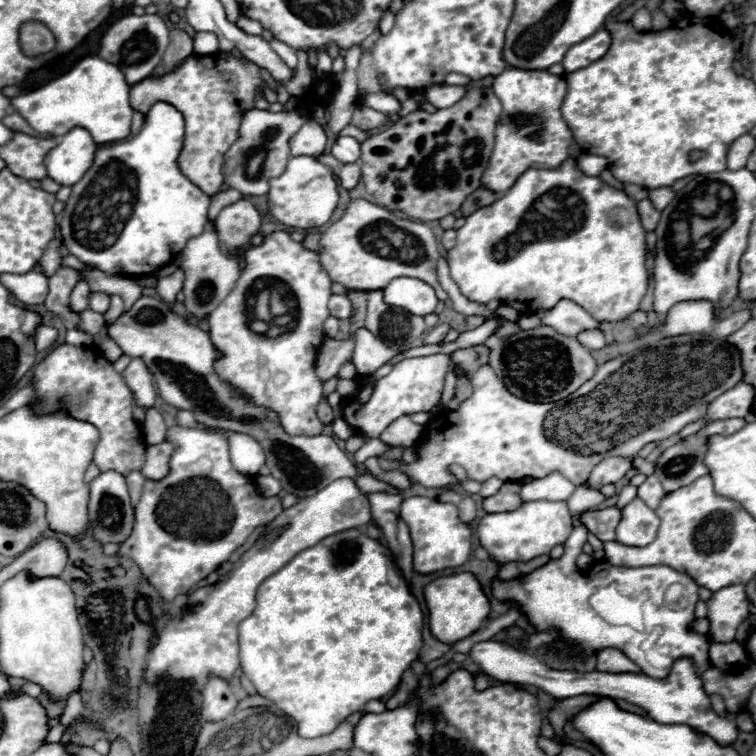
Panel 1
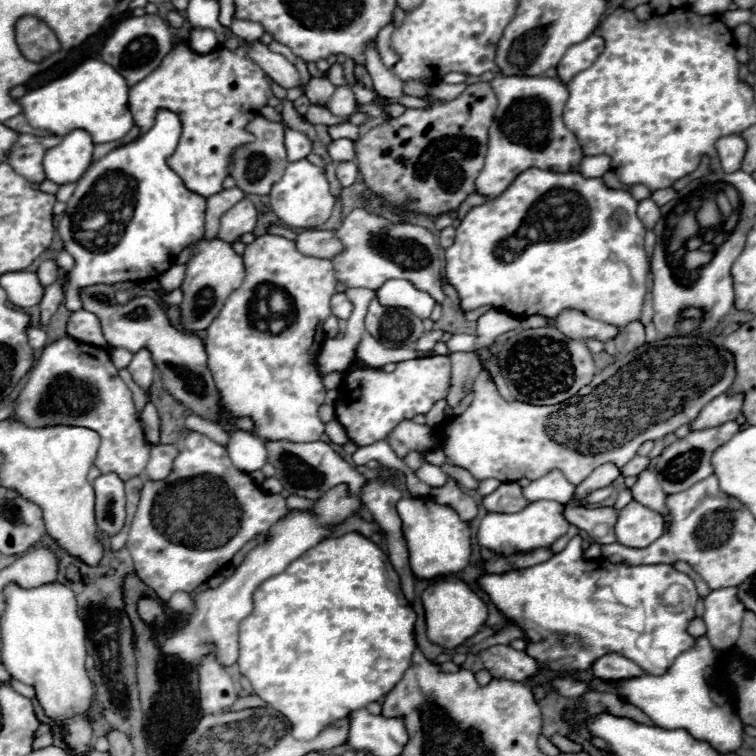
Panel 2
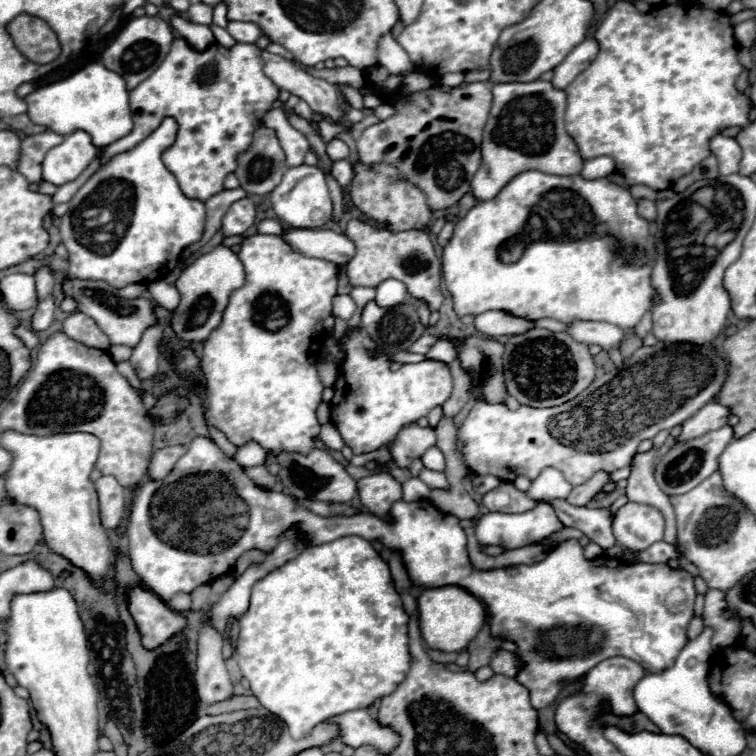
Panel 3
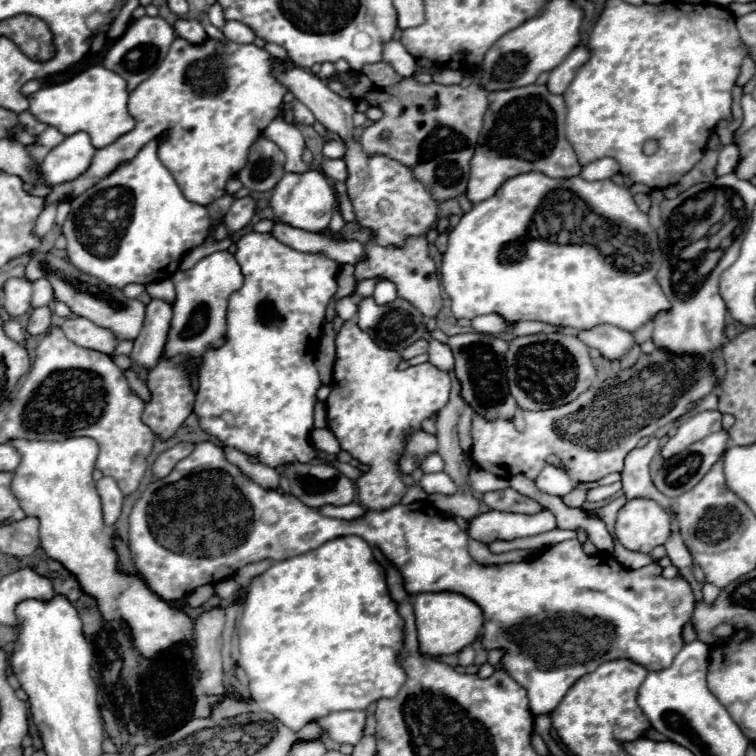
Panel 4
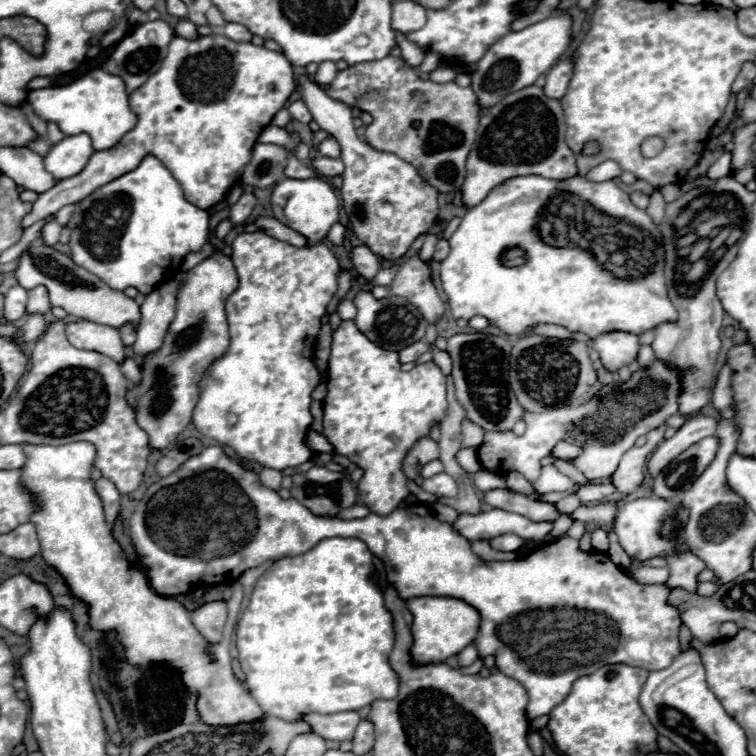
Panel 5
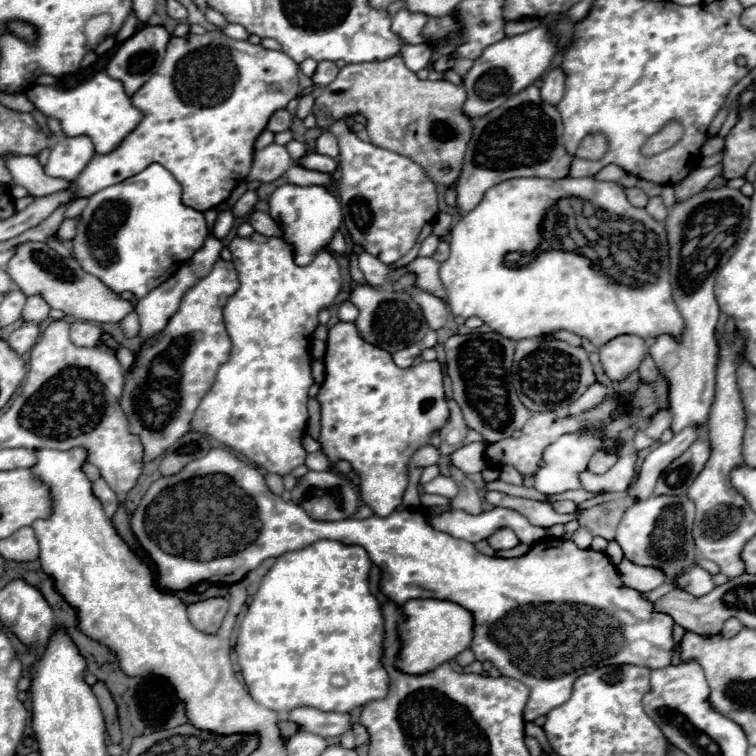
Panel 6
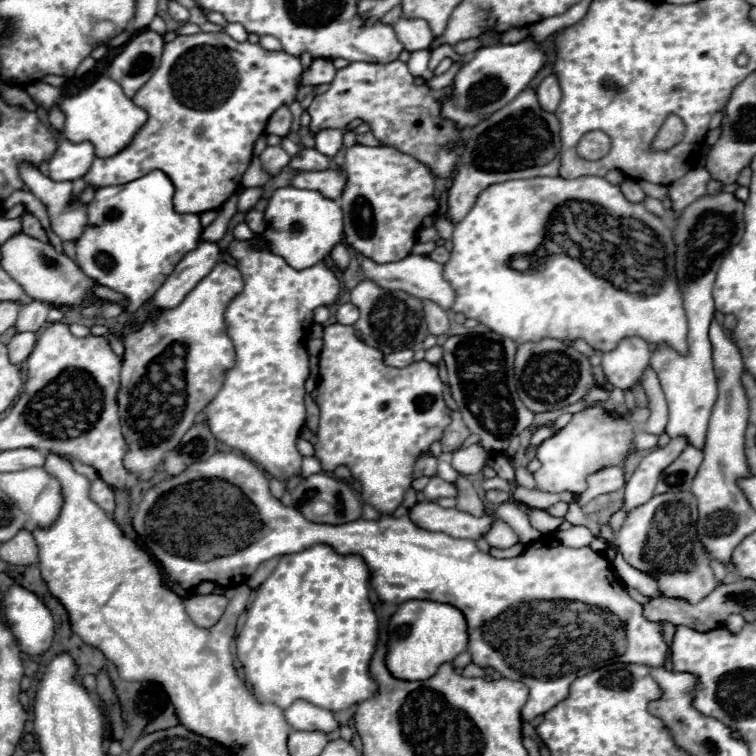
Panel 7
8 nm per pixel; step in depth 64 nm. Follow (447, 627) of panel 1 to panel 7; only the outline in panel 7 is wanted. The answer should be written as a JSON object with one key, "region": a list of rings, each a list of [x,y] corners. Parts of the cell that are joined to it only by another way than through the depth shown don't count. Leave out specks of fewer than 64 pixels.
{"region":[[[408,600],[398,606],[390,620],[388,670],[402,680],[426,680],[436,674],[438,666],[452,662],[468,646],[468,626],[464,614],[452,606],[432,600]]]}

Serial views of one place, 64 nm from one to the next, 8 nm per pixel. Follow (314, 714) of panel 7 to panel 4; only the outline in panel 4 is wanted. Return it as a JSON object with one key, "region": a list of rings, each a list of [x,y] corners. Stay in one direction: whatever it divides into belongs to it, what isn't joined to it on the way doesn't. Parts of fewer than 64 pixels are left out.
{"region":[[[334,712],[318,720],[318,724],[324,728],[326,736],[330,736],[334,742],[340,744],[358,744],[364,736],[366,726],[366,712]]]}

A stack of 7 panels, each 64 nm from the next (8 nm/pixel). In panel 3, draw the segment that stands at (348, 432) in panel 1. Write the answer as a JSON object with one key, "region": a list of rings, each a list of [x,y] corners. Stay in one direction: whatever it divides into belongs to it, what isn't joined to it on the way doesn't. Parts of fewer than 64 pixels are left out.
{"region":[[[328,422],[328,424],[322,426],[320,440],[322,440],[330,450],[342,450],[342,446],[344,446],[342,436],[340,436],[340,432],[336,430],[336,426],[334,426],[332,422]]]}

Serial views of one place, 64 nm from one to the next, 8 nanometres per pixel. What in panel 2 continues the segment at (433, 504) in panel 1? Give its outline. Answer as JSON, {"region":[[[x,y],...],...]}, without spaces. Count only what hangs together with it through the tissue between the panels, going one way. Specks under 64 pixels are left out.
{"region":[[[418,496],[418,498],[402,498],[398,502],[398,514],[402,518],[404,538],[410,550],[410,566],[418,578],[432,580],[436,576],[460,572],[468,566],[466,534],[470,534],[470,528],[466,522],[458,518],[454,508],[436,504],[428,496]]]}

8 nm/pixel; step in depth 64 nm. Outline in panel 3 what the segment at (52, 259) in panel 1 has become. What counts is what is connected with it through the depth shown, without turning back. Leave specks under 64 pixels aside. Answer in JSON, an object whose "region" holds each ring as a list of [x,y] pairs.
{"region":[[[42,266],[36,274],[36,292],[38,292],[38,298],[44,300],[48,294],[52,294],[52,288],[54,288],[54,274],[50,270],[50,266]]]}

